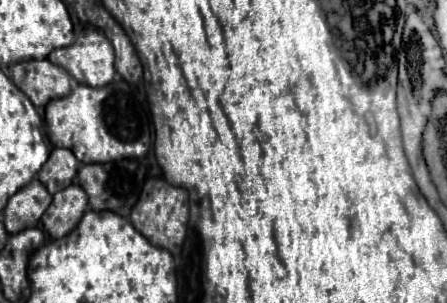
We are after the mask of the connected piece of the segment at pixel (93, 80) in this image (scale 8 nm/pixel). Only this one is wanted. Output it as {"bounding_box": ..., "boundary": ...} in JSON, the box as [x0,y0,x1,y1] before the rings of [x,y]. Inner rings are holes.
{"bounding_box":[47,31,115,87],"boundary":[[[91,31],[69,47],[53,49],[47,59],[67,69],[75,81],[91,87],[103,87],[115,75],[113,45],[101,31]]]}

